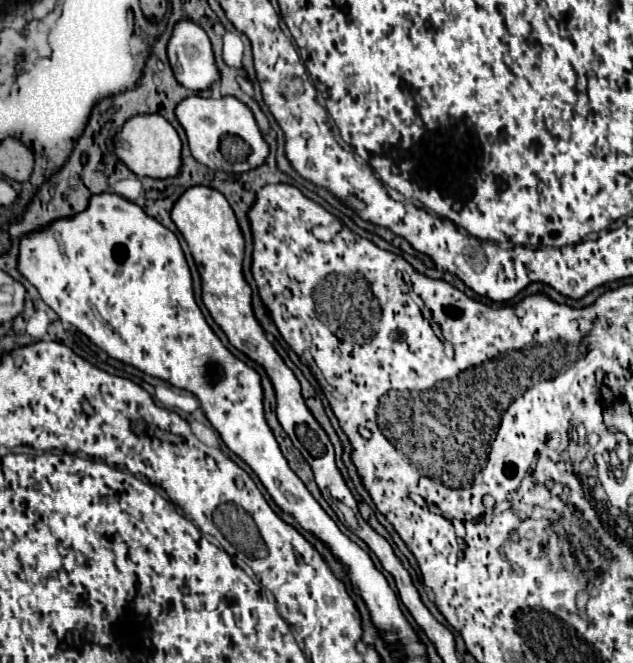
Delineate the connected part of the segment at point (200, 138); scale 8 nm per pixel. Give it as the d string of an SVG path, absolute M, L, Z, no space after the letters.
M188 97L176 107L176 117L186 129L194 159L214 171L244 173L264 165L266 157L270 155L270 147L260 133L254 113L234 97Z

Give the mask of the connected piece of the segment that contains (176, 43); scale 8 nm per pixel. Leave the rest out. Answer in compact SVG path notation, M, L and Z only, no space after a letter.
M192 21L176 25L168 43L168 57L176 79L192 91L210 89L220 79L212 43L206 31Z

